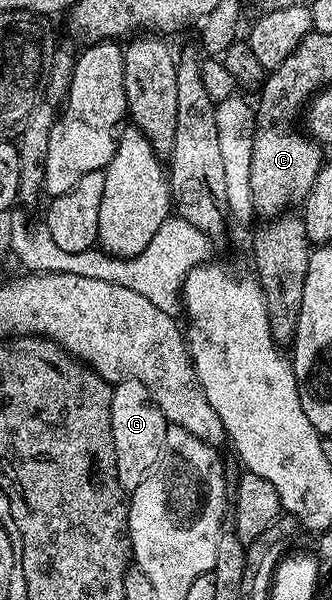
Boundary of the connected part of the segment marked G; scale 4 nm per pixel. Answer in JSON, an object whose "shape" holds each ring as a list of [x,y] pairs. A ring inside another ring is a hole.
{"shape":[[[121,379],[114,384],[111,393],[111,424],[117,477],[124,491],[130,493],[137,489],[137,485],[141,485],[141,481],[145,481],[147,474],[155,470],[155,464],[163,454],[163,442],[169,424],[147,386],[136,379]]]}

